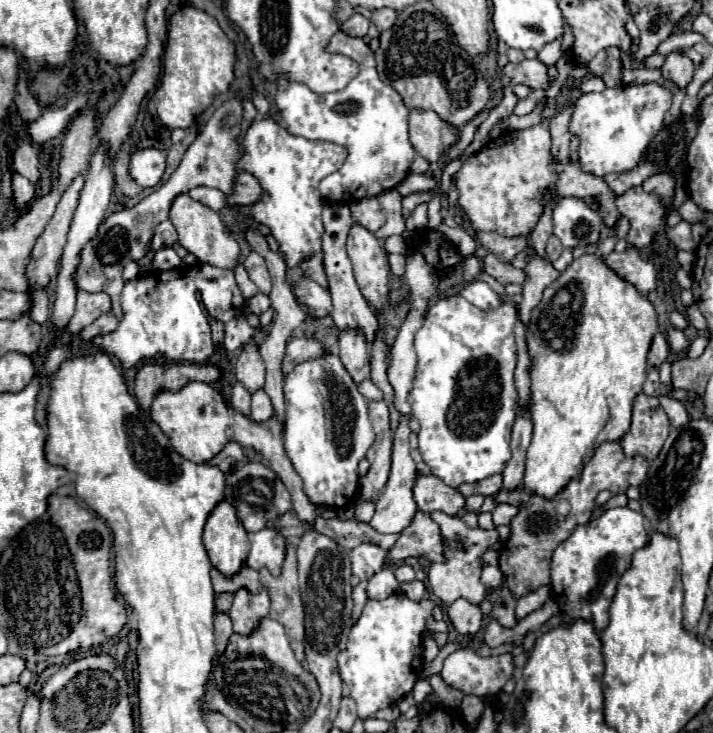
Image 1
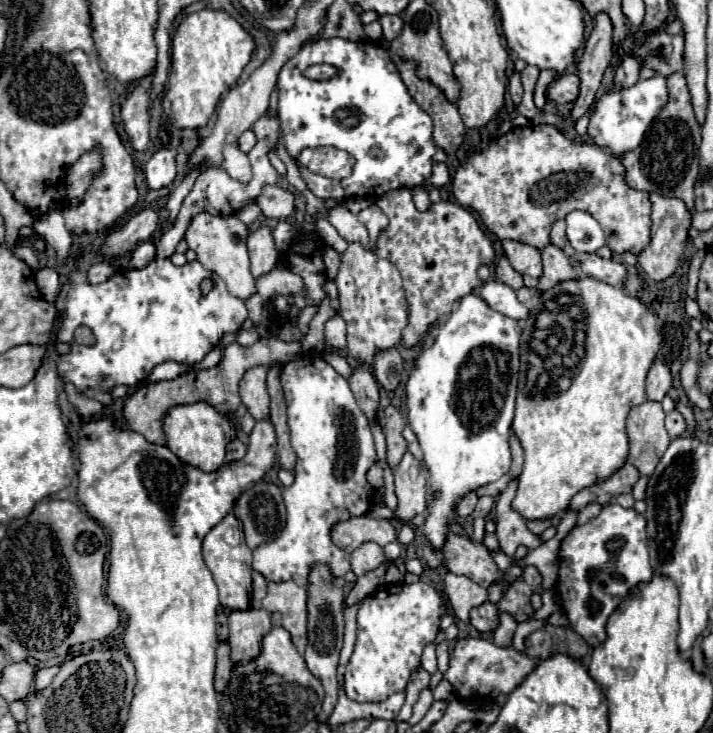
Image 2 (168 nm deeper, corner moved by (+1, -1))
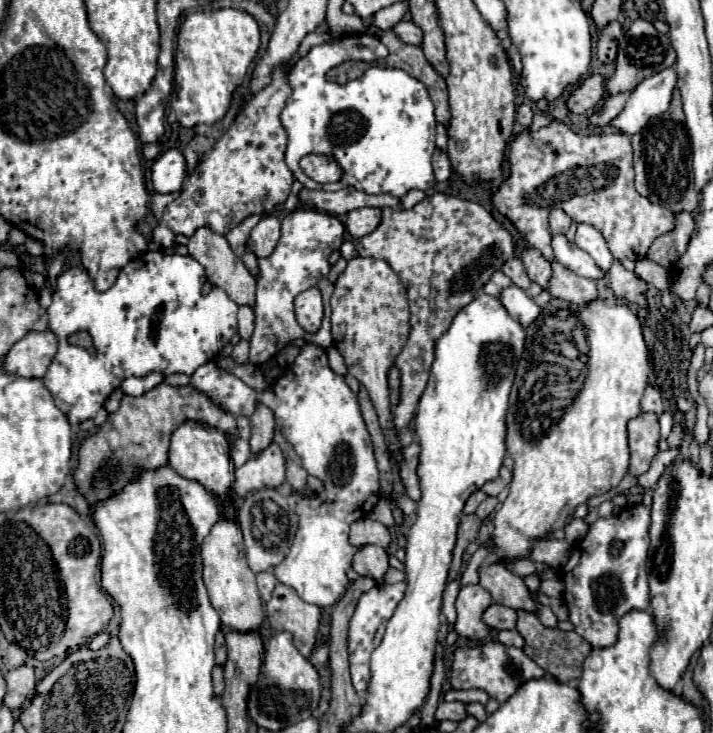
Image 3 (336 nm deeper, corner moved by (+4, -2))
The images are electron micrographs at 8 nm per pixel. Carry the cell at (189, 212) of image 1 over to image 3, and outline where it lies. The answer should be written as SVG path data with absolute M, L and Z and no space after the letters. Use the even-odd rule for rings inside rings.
M200 227L188 241L188 251L190 255L204 265L206 275L212 283L216 283L218 287L222 287L228 297L236 303L236 305L248 305L254 307L254 291L256 291L256 277L244 267L244 263L240 261L240 257L234 255L234 251L230 249L226 237L212 233L208 227Z

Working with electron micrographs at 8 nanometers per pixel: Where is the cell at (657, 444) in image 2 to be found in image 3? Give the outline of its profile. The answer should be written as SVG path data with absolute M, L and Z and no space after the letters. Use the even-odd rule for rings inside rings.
M642 413L628 423L628 445L630 445L630 463L650 463L658 453L658 421L654 413Z

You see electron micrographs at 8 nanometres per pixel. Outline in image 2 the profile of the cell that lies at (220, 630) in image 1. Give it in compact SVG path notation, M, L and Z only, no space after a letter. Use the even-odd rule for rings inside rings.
M223 640L217 648L217 670L215 670L215 690L221 694L227 686L229 672L231 672L231 648L227 640Z

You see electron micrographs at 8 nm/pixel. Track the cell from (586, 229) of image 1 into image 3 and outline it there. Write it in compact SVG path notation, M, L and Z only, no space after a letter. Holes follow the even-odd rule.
M580 223L578 225L578 231L576 231L576 245L580 249L584 249L594 261L596 265L606 273L610 269L610 265L614 263L614 257L602 237L602 233L598 229L594 229L592 225L586 225L586 223Z

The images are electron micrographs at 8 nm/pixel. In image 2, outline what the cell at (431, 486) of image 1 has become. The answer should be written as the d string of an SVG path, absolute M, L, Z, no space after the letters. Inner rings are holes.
M475 492L465 494L465 496L463 496L463 498L457 502L459 510L455 510L455 514L457 514L457 516L461 516L461 518L465 518L465 516L469 516L469 514L473 512L475 504L477 504L477 494L475 494Z

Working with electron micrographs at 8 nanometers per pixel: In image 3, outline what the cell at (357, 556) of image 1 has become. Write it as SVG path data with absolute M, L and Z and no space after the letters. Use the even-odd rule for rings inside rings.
M364 545L352 561L352 567L358 575L368 575L372 579L382 579L384 573L388 571L388 553L384 547L376 545Z

